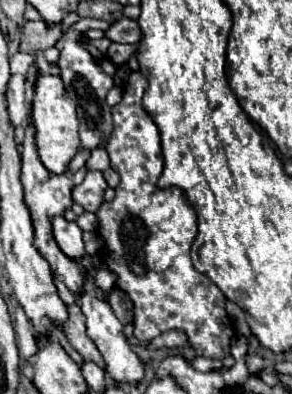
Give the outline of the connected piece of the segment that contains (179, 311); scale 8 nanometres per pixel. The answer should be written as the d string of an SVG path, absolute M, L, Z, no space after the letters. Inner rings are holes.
M140 70L130 72L124 88L124 98L112 108L114 130L106 144L106 150L110 154L112 168L120 174L122 180L116 188L116 198L112 202L104 202L96 212L100 220L98 234L104 238L110 254L104 260L108 268L118 276L116 286L124 290L134 304L134 336L138 340L146 342L146 336L156 336L160 332L180 328L186 332L188 342L198 356L224 358L226 354L230 354L230 340L234 336L234 328L224 310L226 296L206 274L200 274L192 266L190 248L194 238L198 236L198 218L194 208L190 206L186 196L182 196L180 188L158 188L158 178L162 174L162 144L158 126L142 106L142 96L146 88L146 76Z

